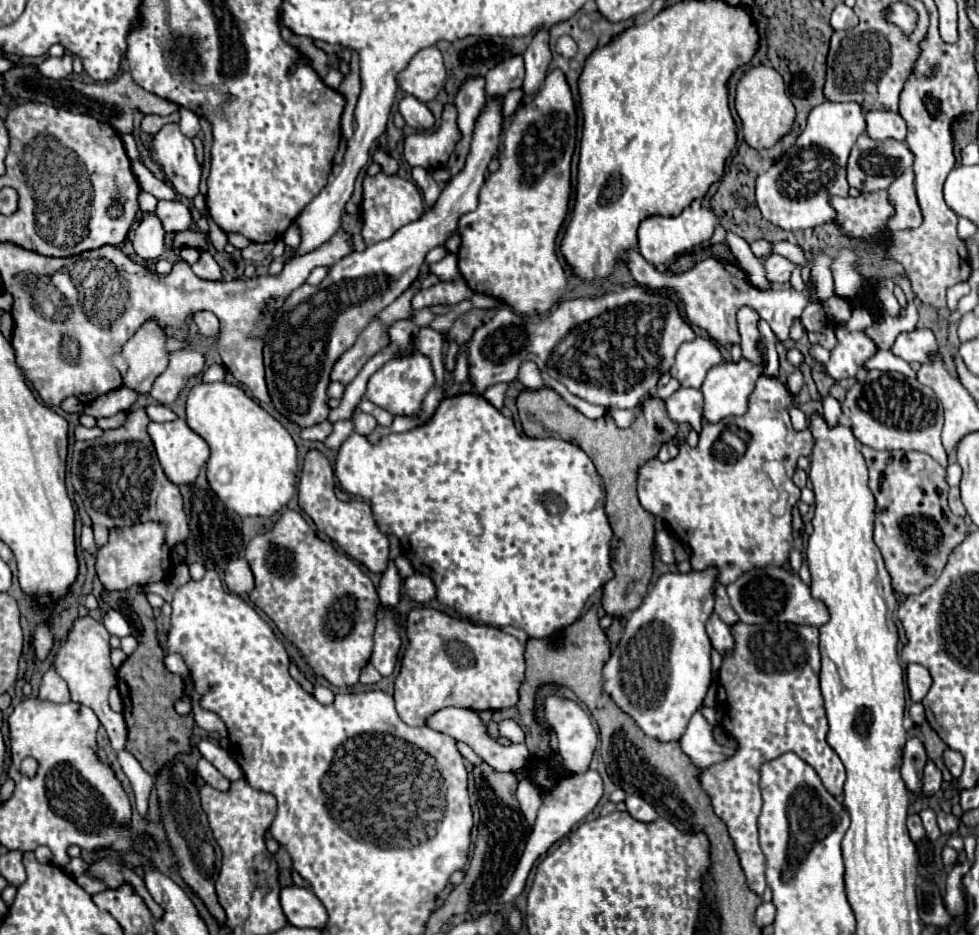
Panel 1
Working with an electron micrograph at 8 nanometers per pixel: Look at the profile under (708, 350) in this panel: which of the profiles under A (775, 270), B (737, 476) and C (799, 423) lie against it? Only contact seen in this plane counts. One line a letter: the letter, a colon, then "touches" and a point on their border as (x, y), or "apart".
A: apart
B: apart
C: apart

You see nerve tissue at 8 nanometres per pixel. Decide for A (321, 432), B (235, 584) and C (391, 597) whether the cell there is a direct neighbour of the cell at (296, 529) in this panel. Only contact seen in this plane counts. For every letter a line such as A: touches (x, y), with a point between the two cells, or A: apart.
A: apart
B: touches (252, 574)
C: touches (377, 592)

